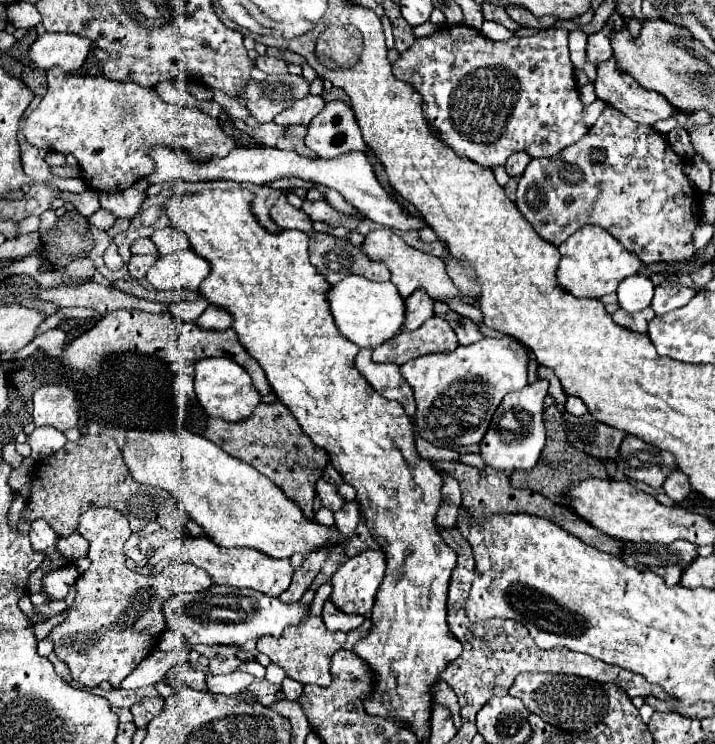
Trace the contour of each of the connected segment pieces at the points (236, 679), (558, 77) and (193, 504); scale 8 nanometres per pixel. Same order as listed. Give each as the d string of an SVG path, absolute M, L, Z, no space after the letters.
M229 673L229 675L207 675L207 689L211 693L225 693L225 695L233 695L233 693L241 693L245 687L249 687L253 681L253 677L249 673Z
M443 25L429 37L419 37L401 59L393 63L397 79L411 83L423 95L423 113L457 155L491 169L503 165L511 153L527 151L531 157L553 157L587 133L581 121L583 103L573 77L565 29L543 29L535 37L493 41L467 25Z
M127 431L123 445L123 461L137 483L161 487L171 493L181 509L185 509L195 523L199 523L205 535L217 543L219 547L253 547L263 551L269 557L283 559L293 553L309 553L325 543L343 543L335 527L325 527L317 521L309 521L303 517L301 509L287 499L277 485L273 485L265 475L249 467L245 461L233 459L225 455L221 447L211 443L209 439L195 435L191 431Z

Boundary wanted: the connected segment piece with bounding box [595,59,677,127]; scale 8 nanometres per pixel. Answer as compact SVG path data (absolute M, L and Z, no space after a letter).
M609 59L605 63L601 63L597 67L597 81L595 81L595 93L599 99L603 99L607 105L619 109L623 115L627 115L629 119L641 123L641 125L647 125L651 127L655 121L659 119L665 119L673 113L677 113L677 109L667 103L667 99L663 99L663 95L655 93L655 91L645 91L643 87L639 87L629 75L623 75L617 65L615 65L615 59Z

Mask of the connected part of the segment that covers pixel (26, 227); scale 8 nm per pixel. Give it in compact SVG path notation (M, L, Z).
M27 217L27 219L19 221L19 225L17 225L17 235L15 235L15 237L33 233L33 231L37 231L37 229L39 229L39 217Z

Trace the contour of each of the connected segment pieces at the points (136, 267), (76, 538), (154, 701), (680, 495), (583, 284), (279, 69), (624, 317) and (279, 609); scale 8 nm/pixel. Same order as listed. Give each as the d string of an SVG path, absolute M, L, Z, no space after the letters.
M131 255L131 261L129 261L129 265L127 265L131 279L145 279L147 269L149 269L155 261L157 261L155 255L141 255L141 257Z
M73 533L73 535L69 535L69 537L59 539L57 549L59 549L65 557L79 559L79 557L85 557L85 555L87 555L87 551L89 551L89 543L87 543L87 539L85 539L83 535Z
M143 697L139 703L135 703L131 707L131 713L133 713L133 723L137 727L147 727L149 721L153 719L153 715L161 713L163 709L163 697Z
M673 471L673 475L669 475L669 479L665 479L663 489L675 503L679 503L689 495L691 485L689 485L689 479L681 471Z
M585 225L577 233L573 233L567 241L559 245L561 251L561 265L557 269L557 279L563 289L573 293L575 297L603 297L607 293L617 291L619 283L625 277L637 275L637 271L643 267L641 259L633 255L631 251L625 251L613 235L609 235L605 229L595 225Z
M259 55L257 61L255 61L255 65L257 65L261 71L269 73L269 75L271 75L271 73L281 75L281 73L287 71L287 63L285 63L283 59L279 59L279 57L269 57L269 55Z
M645 307L643 311L637 311L637 313L629 313L625 309L617 309L613 313L613 319L629 329L629 331L637 331L637 333L647 333L647 327L649 327L649 321L655 317L655 311L651 307Z
M211 585L201 593L177 593L163 603L167 629L181 631L189 645L243 645L263 635L281 635L289 625L301 625L311 615L311 603L283 603L279 597L261 595L253 589Z

